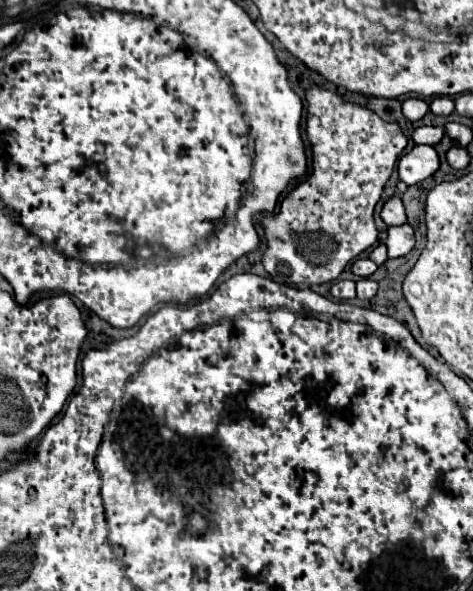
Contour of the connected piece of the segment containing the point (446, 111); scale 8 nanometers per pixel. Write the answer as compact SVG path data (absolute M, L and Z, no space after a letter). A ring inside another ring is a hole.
M436 97L430 103L430 111L436 115L450 115L454 111L454 99L450 97Z

